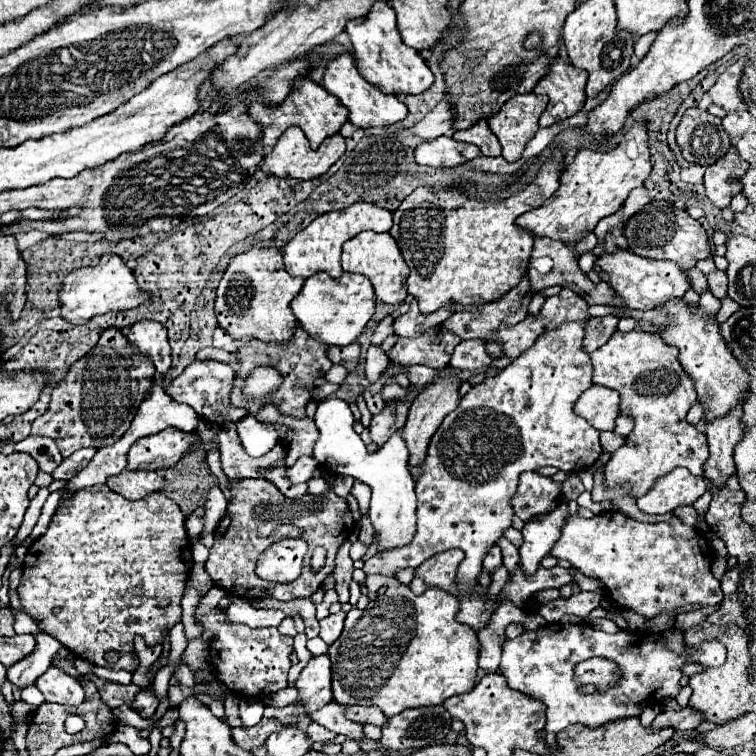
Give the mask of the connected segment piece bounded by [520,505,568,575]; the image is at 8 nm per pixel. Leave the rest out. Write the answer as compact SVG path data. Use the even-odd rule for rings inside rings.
M560 505L550 515L542 515L524 525L522 529L524 545L520 547L522 551L520 561L526 575L532 575L536 571L542 557L546 557L550 547L558 541L558 535L566 517L568 517L568 511L564 511L564 505Z

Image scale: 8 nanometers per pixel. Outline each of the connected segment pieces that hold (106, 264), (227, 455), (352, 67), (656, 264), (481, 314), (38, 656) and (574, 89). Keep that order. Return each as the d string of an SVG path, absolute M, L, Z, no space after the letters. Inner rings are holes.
M104 255L96 267L82 267L78 271L72 271L64 279L60 295L58 295L62 319L66 319L74 325L84 325L96 315L134 309L134 307L142 305L146 299L148 299L148 295L144 291L136 289L136 279L134 279L132 271L116 255Z
M226 423L220 433L218 433L218 441L220 441L220 461L222 461L222 471L226 473L226 477L230 481L238 481L238 479L256 479L260 471L264 471L266 467L274 467L278 463L280 457L286 455L284 445L274 447L270 453L266 453L260 459L252 459L250 455L246 455L238 433L236 433L236 423Z
M344 53L340 57L336 57L334 61L328 63L326 71L324 71L324 89L328 93L332 93L334 97L338 97L338 101L348 107L350 111L350 123L354 123L360 129L368 129L368 127L380 127L380 125L392 125L398 123L402 119L406 119L408 115L408 107L394 95L384 95L378 91L378 87L370 85L356 69L356 61L350 53Z
M616 251L612 255L604 253L602 257L598 257L596 263L600 265L602 271L606 271L610 275L610 287L616 291L618 297L622 297L626 301L626 305L630 309L648 311L648 309L660 307L670 299L682 297L692 287L688 275L676 263L642 259L642 257L634 255L632 251Z
M524 277L518 287L514 287L506 297L502 297L500 301L494 301L494 303L488 303L486 307L470 307L470 311L460 311L460 313L452 313L444 323L442 327L452 331L454 335L458 335L460 339L480 339L486 343L486 351L492 359L500 357L502 355L502 349L500 349L500 343L494 335L494 331L500 329L502 323L506 325L516 325L520 323L522 319L526 319L528 315L528 305L530 305L530 299L532 299L532 289L530 289L530 283L528 283L528 277Z
M44 631L34 637L38 639L38 649L34 649L34 655L30 655L30 659L22 659L22 663L14 663L14 667L8 667L6 673L6 679L18 689L34 685L36 679L50 667L52 655L62 647L56 639L52 639L52 635L46 635Z
M560 57L554 59L550 75L542 79L534 89L536 95L550 97L550 105L540 117L540 127L550 127L578 113L586 101L584 95L586 81L588 81L586 71L576 69L570 63L564 63Z

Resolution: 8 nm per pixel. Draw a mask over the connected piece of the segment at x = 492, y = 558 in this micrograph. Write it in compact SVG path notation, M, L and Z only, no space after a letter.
M494 545L494 547L488 549L488 553L484 557L484 569L490 571L490 573L494 573L500 565L502 565L502 551L500 551L498 545Z

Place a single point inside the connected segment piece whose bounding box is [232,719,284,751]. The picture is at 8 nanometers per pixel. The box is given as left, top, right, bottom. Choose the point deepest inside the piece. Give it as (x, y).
(248, 737)

